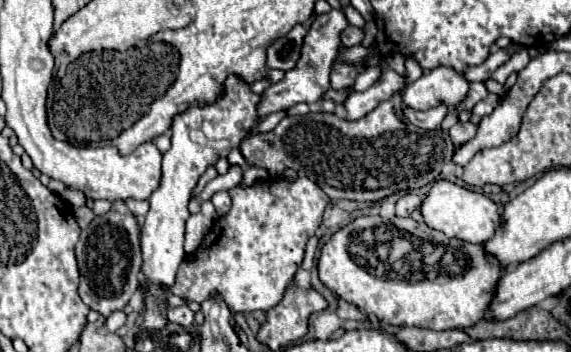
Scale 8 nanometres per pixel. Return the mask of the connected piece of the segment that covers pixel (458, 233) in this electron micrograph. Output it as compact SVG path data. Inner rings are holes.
M437 180L431 186L431 192L425 196L421 204L421 216L429 228L439 230L449 238L459 238L471 244L485 244L485 240L493 236L495 228L501 222L499 206L493 200L489 200L481 192L461 188L449 180Z

